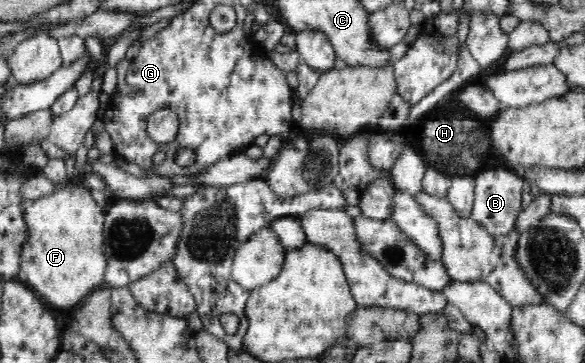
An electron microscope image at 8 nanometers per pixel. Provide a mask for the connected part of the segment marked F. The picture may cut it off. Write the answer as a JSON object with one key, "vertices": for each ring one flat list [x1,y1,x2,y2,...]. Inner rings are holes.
{"vertices":[[66,182,63,190,59,190,57,194,43,196,43,198,39,198,39,200,31,202,31,206,27,206,27,208,22,210,22,212,22,218,26,223,27,228,27,238,26,242,22,246,22,254,20,257,21,265,17,280,23,282,31,291,36,291,37,294,41,295,41,298,45,298,45,302,59,310,69,310,69,308,73,307,75,304,81,303,87,295,91,294,91,291,105,287,105,279,103,279,103,275,105,275,107,269,107,258,105,257,104,252,104,218,106,214,103,214,103,210,97,206,97,202,95,202,95,200,93,200,93,196,89,194,89,190,85,190,85,188,83,188,83,184,69,186]]}

